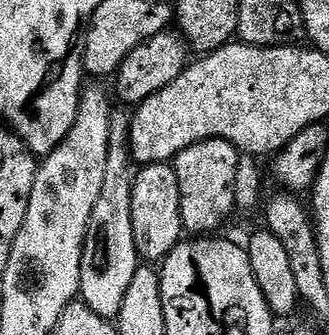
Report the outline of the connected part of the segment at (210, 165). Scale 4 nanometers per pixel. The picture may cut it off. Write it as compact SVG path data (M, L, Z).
M220 138L201 140L173 159L177 184L181 184L181 220L191 236L211 236L223 226L223 221L236 213L234 185L241 151L231 142Z

